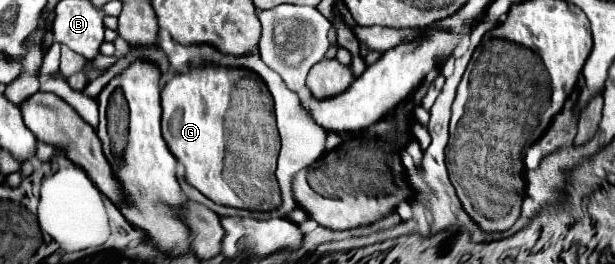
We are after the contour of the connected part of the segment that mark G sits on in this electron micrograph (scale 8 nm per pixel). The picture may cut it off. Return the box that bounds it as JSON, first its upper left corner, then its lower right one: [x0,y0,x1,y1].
[161,67,247,209]

